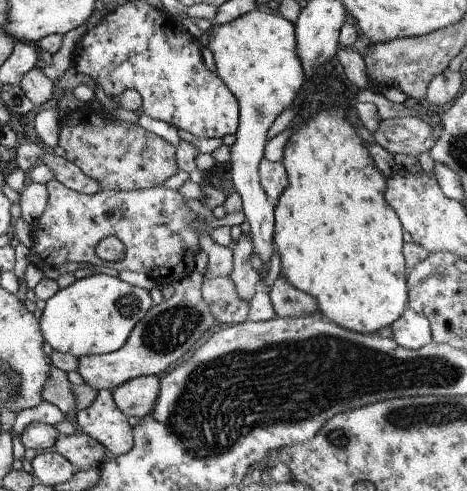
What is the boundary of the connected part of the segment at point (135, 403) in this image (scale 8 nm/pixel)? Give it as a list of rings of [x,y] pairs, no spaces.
[[[138,376],[125,381],[111,391],[114,405],[128,417],[144,417],[150,414],[160,380],[156,376]]]

